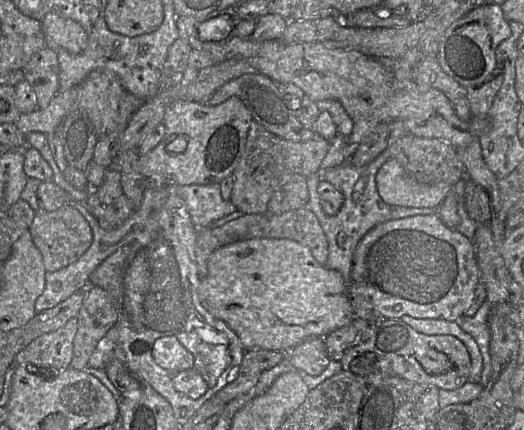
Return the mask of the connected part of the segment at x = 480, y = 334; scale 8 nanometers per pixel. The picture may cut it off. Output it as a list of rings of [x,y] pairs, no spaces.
[[[485,300],[473,316],[466,317],[461,315],[456,320],[456,323],[473,337],[480,350],[483,368],[479,383],[482,387],[487,384],[492,368],[489,350],[491,334],[488,325],[490,310],[490,304]]]

